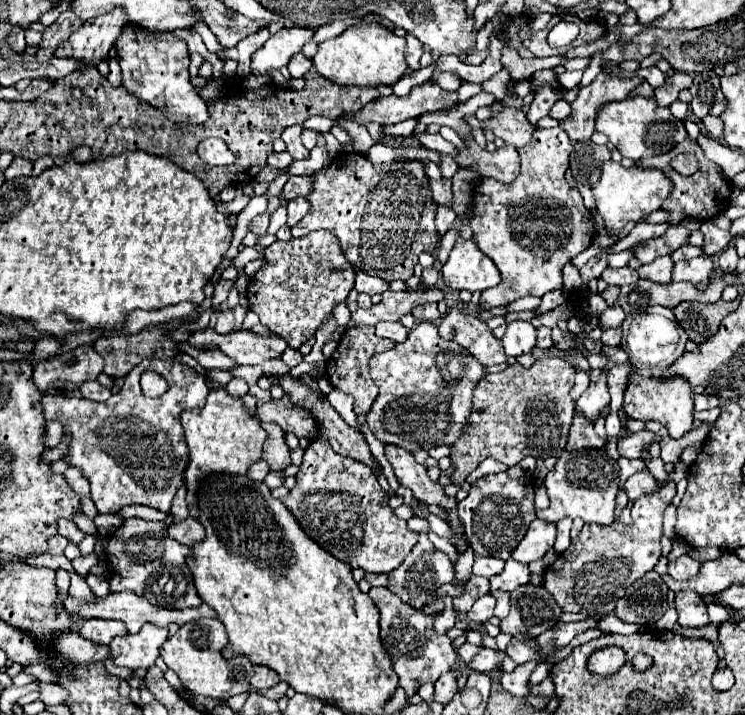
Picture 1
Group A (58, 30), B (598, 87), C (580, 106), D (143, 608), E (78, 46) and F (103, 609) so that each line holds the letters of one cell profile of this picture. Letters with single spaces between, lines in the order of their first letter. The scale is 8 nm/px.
A
B C
D F
E

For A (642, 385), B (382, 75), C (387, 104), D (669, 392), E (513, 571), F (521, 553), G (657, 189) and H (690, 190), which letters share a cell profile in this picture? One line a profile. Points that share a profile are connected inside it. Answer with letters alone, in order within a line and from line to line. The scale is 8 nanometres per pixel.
A D
B
C
E
F
G
H

